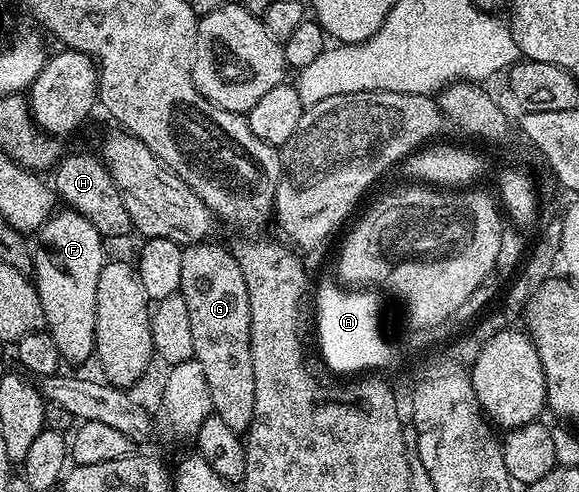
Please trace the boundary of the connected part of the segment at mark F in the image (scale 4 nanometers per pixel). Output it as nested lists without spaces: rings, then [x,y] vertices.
[[[60,208],[43,225],[43,246],[34,250],[35,290],[45,311],[45,329],[51,334],[64,362],[79,365],[92,360],[95,351],[95,320],[97,319],[97,278],[105,260],[105,239],[76,209]]]

